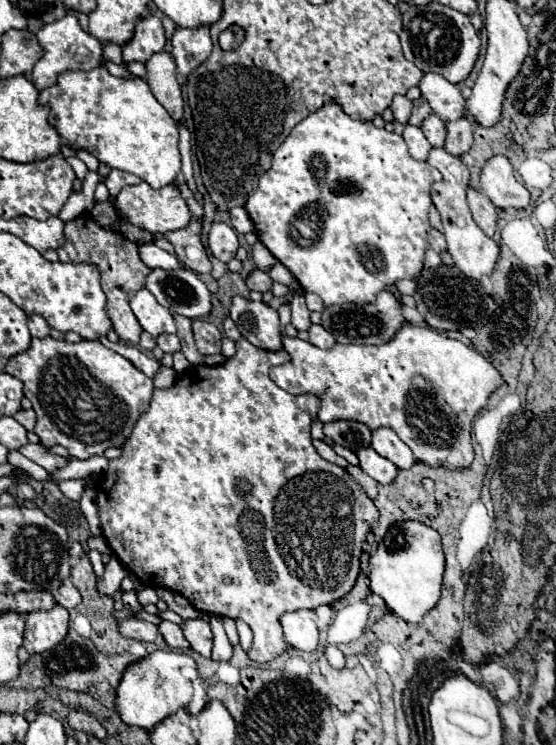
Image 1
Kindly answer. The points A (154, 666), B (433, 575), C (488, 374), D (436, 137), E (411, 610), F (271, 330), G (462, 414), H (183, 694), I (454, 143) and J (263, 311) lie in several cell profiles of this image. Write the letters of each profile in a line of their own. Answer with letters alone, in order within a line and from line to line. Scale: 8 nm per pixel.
A H
B E
C G
D
F J
I

